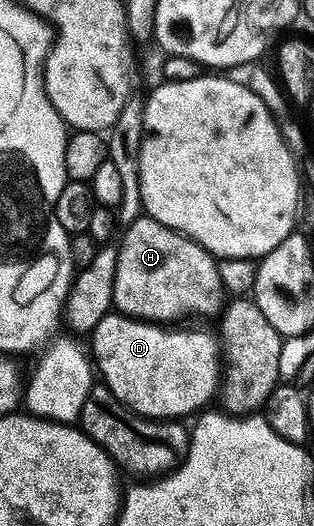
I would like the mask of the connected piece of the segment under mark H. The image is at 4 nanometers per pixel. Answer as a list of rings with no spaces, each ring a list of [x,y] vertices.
[[[148,216],[138,217],[131,225],[125,226],[122,241],[117,242],[118,258],[116,259],[116,279],[114,280],[114,304],[117,312],[128,317],[137,317],[139,321],[155,323],[174,323],[177,317],[188,313],[217,314],[224,305],[224,294],[220,283],[218,261],[213,253],[200,247],[175,229],[164,227],[156,219]]]

